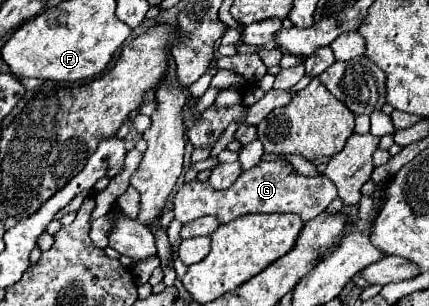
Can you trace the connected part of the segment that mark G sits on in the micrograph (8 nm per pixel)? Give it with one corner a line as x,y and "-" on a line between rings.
261,161
253,169
243,171
239,179
225,191
217,191
209,183
201,181
185,183
177,189
173,205
175,219
179,219
181,223
189,223
205,215
215,215
221,223
229,223
239,215
247,213
295,213
303,221
309,221
317,217
321,211
325,211
335,197
337,187
325,175
303,177
283,161

